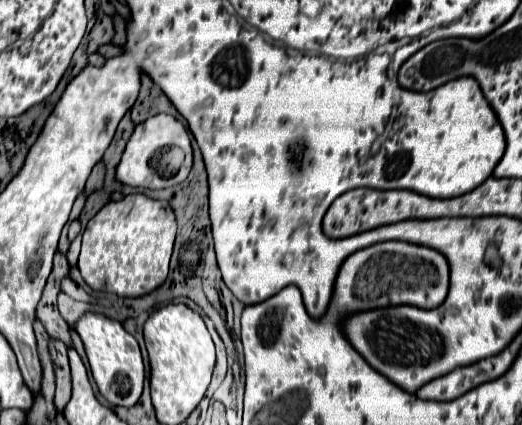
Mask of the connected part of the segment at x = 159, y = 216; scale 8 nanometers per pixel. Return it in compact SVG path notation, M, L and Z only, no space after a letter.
M129 194L119 202L107 202L87 224L83 232L83 246L79 254L79 270L83 280L93 288L101 292L111 292L117 296L129 296L137 298L143 294L153 292L157 286L161 286L167 278L169 270L169 258L173 252L175 242L175 214L171 206L163 200L153 200L145 194Z

